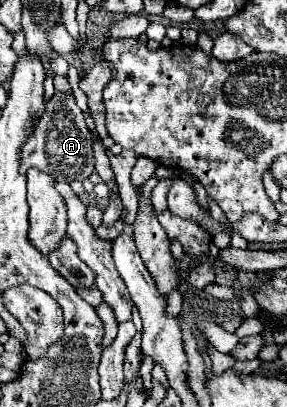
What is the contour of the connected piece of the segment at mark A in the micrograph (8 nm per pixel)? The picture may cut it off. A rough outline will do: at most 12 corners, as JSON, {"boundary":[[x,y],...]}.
{"boundary":[[54,92],[22,150],[22,174],[86,180],[94,138],[76,98]]}

